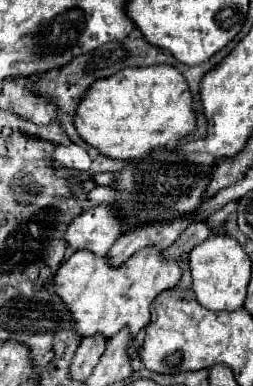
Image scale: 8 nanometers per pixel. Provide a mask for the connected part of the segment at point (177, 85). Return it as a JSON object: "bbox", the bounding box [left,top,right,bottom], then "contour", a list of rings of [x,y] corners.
{"bbox":[73,66,195,160],"contour":[[[149,66],[149,68],[125,68],[109,78],[97,80],[81,98],[73,124],[83,142],[99,150],[103,156],[115,160],[137,160],[151,154],[155,148],[169,144],[171,140],[185,138],[195,128],[195,112],[191,108],[191,92],[185,78],[173,66]]]}

